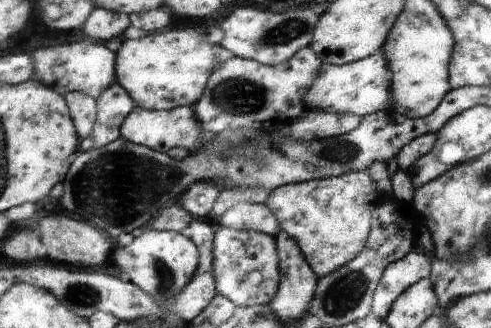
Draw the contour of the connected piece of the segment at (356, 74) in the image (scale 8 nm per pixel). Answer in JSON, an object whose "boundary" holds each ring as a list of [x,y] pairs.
{"boundary":[[[381,51],[349,64],[339,66],[323,64],[321,73],[313,83],[314,91],[310,91],[308,105],[318,110],[354,114],[362,118],[392,106],[389,90],[391,80],[391,71]]]}

